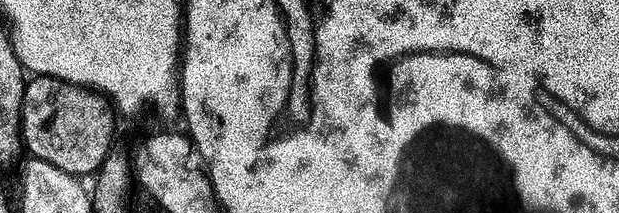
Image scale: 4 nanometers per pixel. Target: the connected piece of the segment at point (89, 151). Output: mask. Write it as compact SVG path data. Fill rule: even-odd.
M46 75L30 78L22 107L24 150L32 158L47 161L47 165L55 165L55 169L63 169L68 175L96 176L114 154L116 118L113 104L102 94Z

